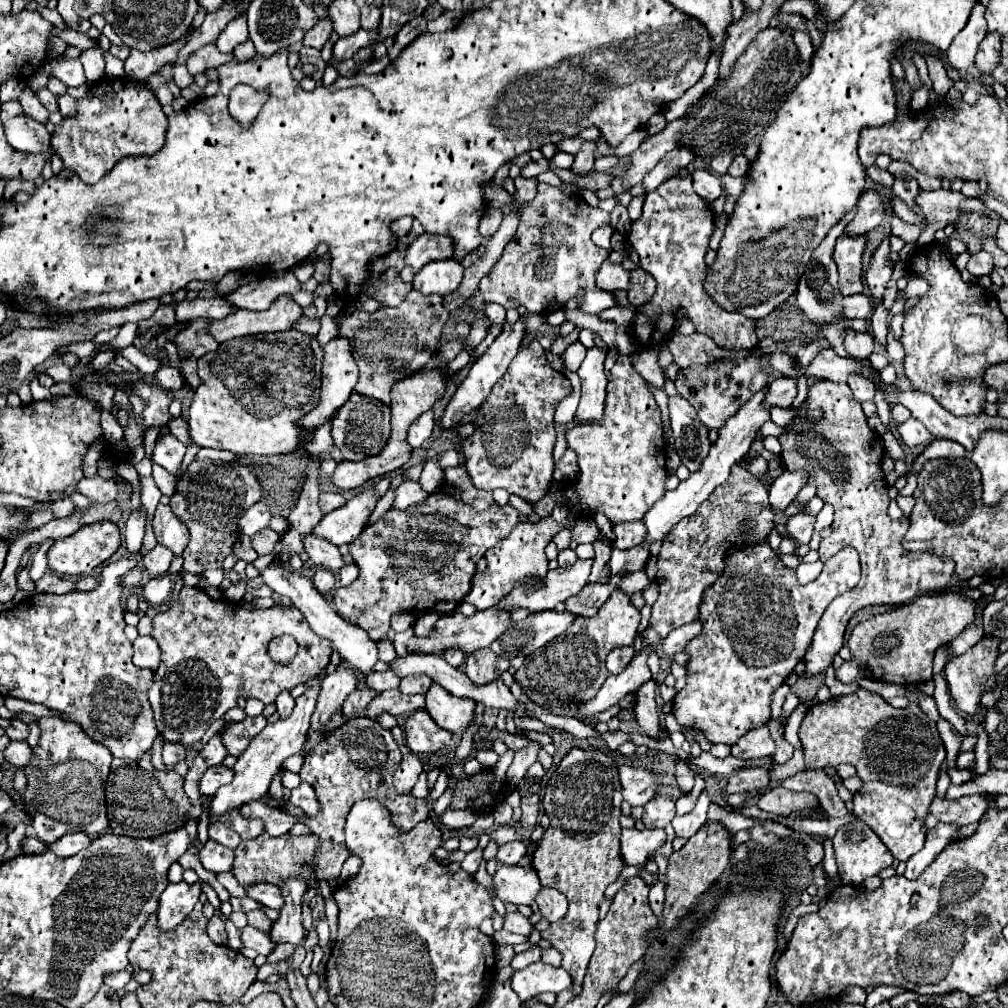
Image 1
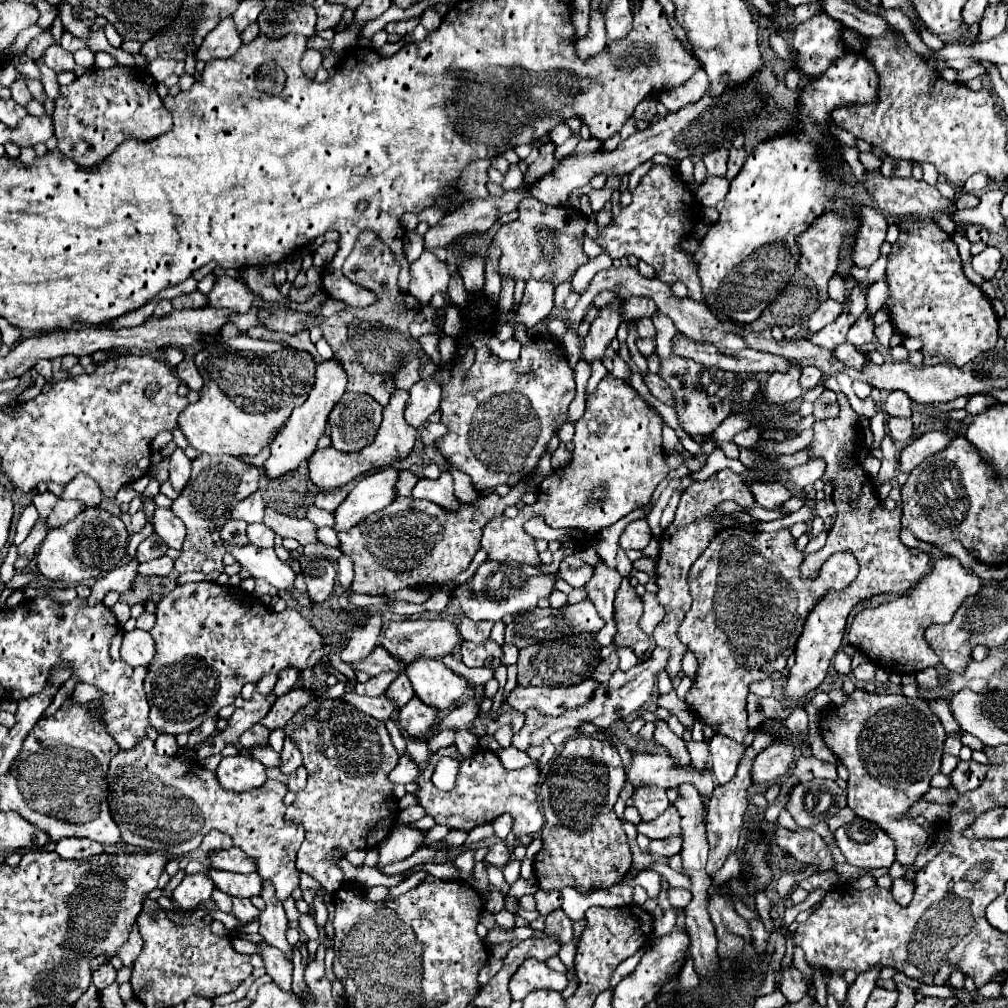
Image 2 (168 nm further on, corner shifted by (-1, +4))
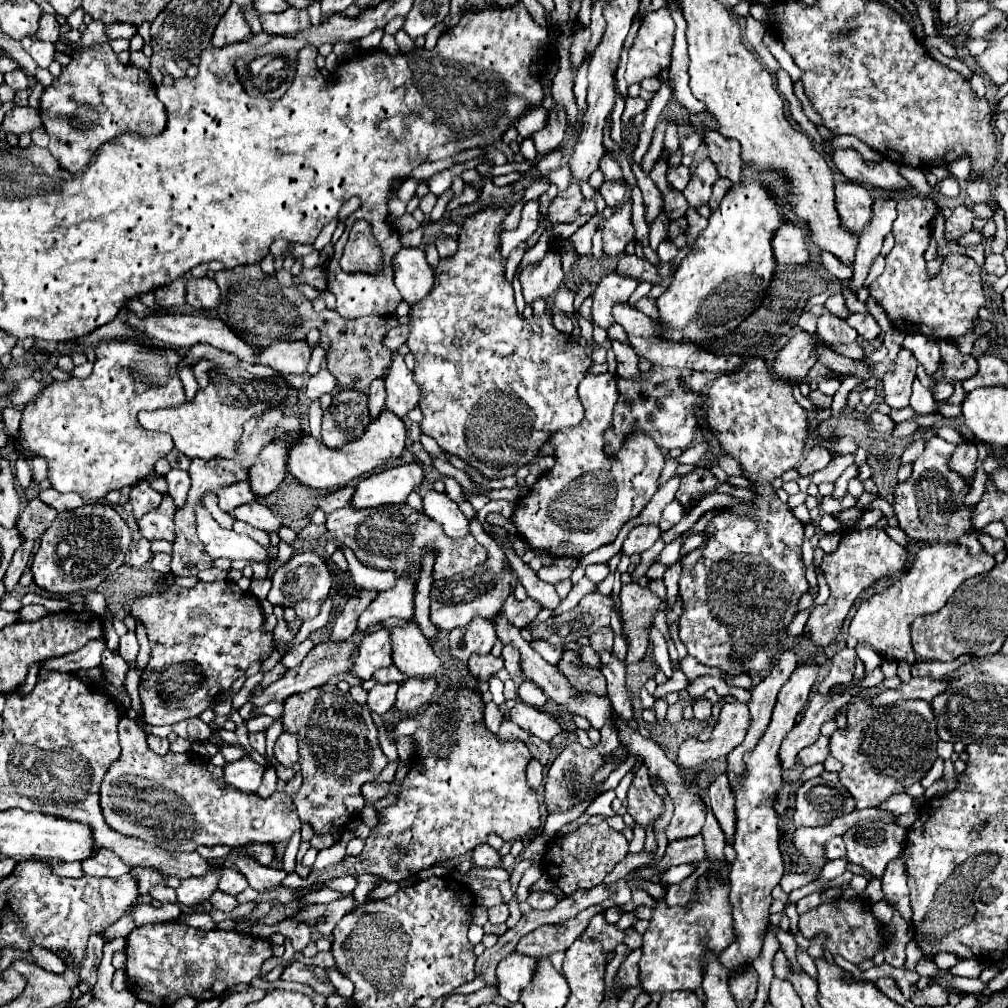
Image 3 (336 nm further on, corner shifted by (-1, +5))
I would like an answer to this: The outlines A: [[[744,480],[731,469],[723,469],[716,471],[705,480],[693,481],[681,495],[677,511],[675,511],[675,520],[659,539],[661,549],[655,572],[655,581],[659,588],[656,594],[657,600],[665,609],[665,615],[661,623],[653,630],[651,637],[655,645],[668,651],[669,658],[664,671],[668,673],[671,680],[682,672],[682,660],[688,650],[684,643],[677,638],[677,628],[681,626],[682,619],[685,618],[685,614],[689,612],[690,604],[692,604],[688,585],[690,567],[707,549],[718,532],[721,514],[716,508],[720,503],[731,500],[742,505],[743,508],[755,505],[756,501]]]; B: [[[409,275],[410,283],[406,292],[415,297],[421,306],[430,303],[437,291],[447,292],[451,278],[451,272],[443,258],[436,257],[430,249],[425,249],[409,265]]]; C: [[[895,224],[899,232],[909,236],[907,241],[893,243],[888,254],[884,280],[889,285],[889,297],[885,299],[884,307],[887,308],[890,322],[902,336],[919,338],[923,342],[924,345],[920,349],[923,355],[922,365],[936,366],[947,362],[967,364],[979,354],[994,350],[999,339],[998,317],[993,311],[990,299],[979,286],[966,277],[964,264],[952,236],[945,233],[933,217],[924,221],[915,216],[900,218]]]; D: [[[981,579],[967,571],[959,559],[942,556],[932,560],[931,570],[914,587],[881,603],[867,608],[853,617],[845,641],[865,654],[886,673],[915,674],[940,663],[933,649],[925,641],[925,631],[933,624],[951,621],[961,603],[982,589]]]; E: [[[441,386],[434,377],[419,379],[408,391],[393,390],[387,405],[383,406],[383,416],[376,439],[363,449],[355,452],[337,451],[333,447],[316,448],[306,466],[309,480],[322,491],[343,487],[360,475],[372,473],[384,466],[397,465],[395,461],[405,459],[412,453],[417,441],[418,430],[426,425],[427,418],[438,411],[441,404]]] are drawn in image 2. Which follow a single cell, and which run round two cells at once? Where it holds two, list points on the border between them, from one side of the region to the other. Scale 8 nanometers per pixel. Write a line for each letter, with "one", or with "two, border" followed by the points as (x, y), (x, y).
A: one
B: one
C: one
D: one
E: two, border (408, 391), (403, 418), (409, 425), (415, 426), (418, 429)

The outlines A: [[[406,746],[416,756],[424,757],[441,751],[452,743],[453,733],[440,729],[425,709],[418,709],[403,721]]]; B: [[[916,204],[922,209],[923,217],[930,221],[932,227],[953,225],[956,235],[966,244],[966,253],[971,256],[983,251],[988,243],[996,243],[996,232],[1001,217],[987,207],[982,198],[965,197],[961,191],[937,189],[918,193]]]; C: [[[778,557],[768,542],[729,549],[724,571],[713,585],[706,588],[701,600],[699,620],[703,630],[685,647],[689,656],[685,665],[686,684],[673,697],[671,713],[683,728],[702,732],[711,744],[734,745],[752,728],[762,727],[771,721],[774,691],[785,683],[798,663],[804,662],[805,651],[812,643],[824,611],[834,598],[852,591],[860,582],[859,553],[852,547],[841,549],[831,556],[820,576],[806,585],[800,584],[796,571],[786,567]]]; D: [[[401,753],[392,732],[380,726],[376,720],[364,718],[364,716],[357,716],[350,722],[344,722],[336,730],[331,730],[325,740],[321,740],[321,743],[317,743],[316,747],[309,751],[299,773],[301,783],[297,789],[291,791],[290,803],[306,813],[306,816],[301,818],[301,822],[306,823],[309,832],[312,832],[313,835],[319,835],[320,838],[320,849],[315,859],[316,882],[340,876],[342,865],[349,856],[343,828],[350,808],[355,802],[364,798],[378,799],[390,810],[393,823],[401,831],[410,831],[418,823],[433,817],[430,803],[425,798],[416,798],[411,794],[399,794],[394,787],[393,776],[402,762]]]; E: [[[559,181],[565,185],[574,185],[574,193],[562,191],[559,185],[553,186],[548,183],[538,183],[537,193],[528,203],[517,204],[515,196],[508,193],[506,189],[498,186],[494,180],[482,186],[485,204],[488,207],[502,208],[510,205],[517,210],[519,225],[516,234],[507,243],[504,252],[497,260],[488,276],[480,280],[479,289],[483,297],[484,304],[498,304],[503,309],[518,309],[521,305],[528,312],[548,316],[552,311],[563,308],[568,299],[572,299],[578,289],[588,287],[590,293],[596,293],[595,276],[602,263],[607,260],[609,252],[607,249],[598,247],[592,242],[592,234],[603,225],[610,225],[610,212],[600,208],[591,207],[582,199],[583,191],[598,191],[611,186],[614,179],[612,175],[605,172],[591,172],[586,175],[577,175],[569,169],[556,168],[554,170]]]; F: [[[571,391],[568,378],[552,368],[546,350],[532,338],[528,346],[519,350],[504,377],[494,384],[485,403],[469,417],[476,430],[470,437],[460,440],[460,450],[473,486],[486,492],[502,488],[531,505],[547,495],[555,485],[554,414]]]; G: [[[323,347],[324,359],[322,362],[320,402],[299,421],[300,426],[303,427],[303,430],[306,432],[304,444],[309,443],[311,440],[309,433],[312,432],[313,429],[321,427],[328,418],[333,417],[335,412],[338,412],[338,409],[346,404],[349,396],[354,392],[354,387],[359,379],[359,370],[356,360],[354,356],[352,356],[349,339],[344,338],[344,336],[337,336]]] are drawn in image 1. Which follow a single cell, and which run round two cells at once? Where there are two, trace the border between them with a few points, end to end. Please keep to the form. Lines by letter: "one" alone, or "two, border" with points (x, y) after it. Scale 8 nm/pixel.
A: one
B: one
C: one
D: two, border (301, 782), (305, 781), (312, 788), (320, 803), (320, 811), (317, 814), (306, 816)
E: one
F: one
G: one

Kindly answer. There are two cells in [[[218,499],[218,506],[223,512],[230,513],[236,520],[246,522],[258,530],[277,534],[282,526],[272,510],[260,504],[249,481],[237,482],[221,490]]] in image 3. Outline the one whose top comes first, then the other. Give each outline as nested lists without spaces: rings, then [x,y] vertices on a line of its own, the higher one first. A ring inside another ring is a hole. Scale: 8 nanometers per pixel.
[[[249,481],[237,482],[218,493],[219,508],[223,512],[230,513],[239,506],[248,505],[258,501],[259,497],[253,492]]]
[[[259,501],[248,505],[239,506],[236,510],[230,512],[236,520],[246,522],[258,530],[267,531],[267,533],[277,534],[281,528],[280,519],[273,515],[268,506],[260,504]]]

